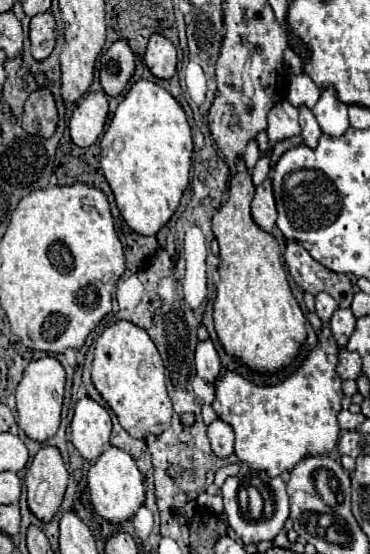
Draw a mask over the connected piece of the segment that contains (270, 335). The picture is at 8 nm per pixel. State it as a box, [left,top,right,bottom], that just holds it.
[212,158,308,374]

